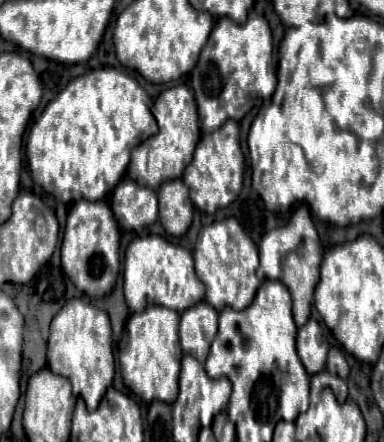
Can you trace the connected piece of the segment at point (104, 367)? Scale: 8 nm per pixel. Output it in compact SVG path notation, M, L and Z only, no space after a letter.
M73 298L69 300L59 314L53 318L51 322L51 336L49 336L49 350L47 350L47 366L53 374L61 374L65 378L71 380L73 384L73 394L81 396L87 404L89 410L95 410L105 394L105 390L113 384L115 372L115 358L113 348L111 348L111 324L109 324L109 316L107 312L91 306L89 302L81 300L81 298Z

